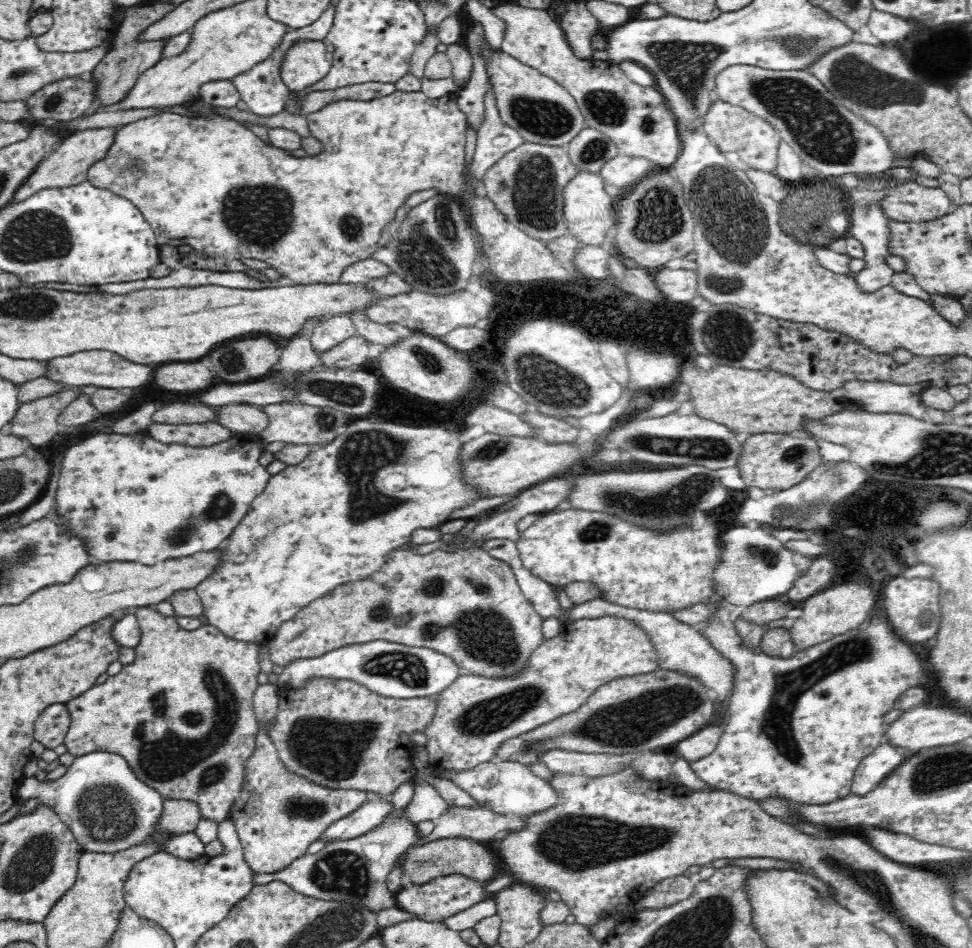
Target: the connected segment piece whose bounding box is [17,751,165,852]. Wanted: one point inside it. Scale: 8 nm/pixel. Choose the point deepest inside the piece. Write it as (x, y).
(108, 809)

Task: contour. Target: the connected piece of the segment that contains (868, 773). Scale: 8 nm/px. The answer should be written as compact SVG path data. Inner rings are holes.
M886 740L863 758L854 771L850 793L864 796L908 758L908 752Z

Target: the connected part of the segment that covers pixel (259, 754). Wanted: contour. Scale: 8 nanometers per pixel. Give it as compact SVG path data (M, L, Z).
M259 684L253 696L254 712L259 721L256 748L246 758L242 790L236 794L229 820L238 833L246 862L257 874L272 874L306 853L312 842L337 820L352 814L372 797L363 790L328 788L292 773L282 763L270 735L261 723L274 720L278 712L279 685Z

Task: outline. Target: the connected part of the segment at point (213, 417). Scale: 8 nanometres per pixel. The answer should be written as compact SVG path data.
M172 402L164 404L153 414L154 423L164 424L204 424L217 422L219 407L201 402Z

